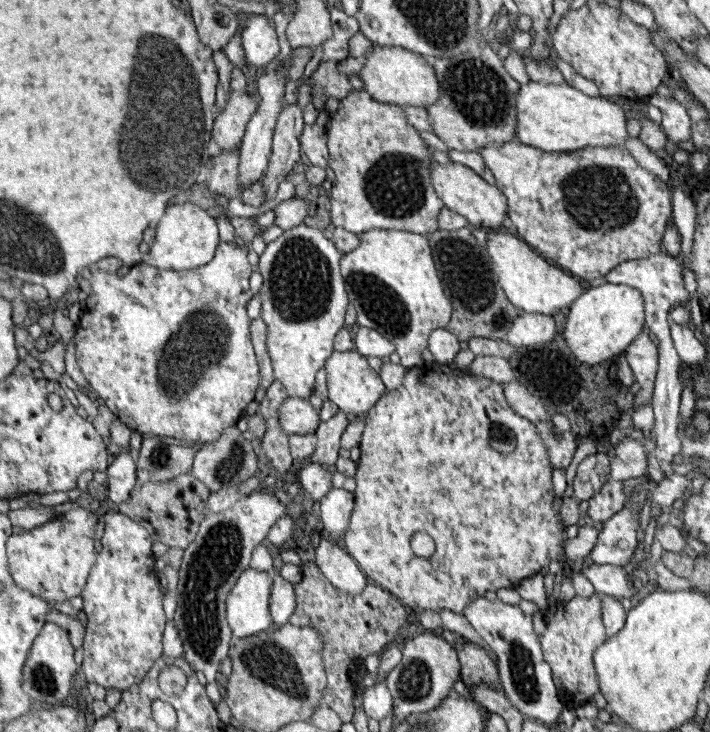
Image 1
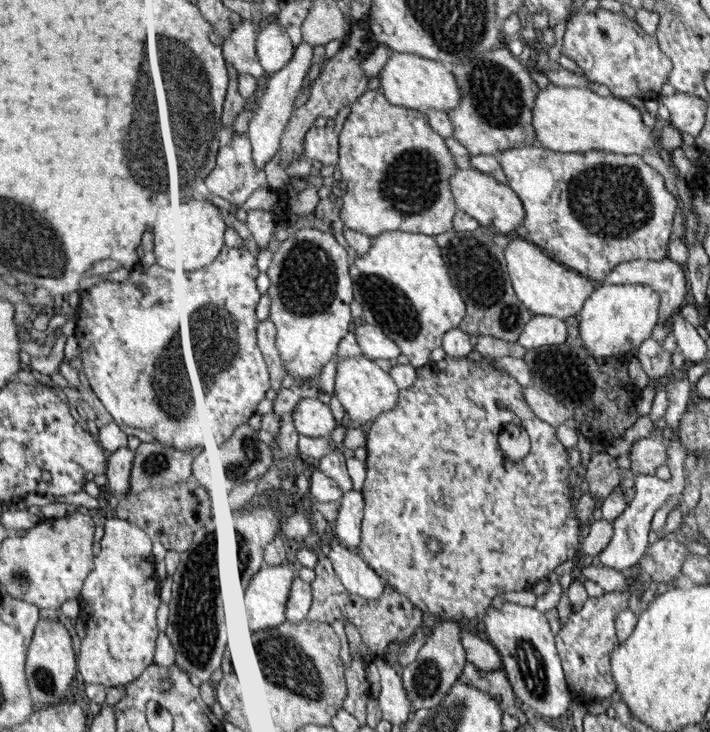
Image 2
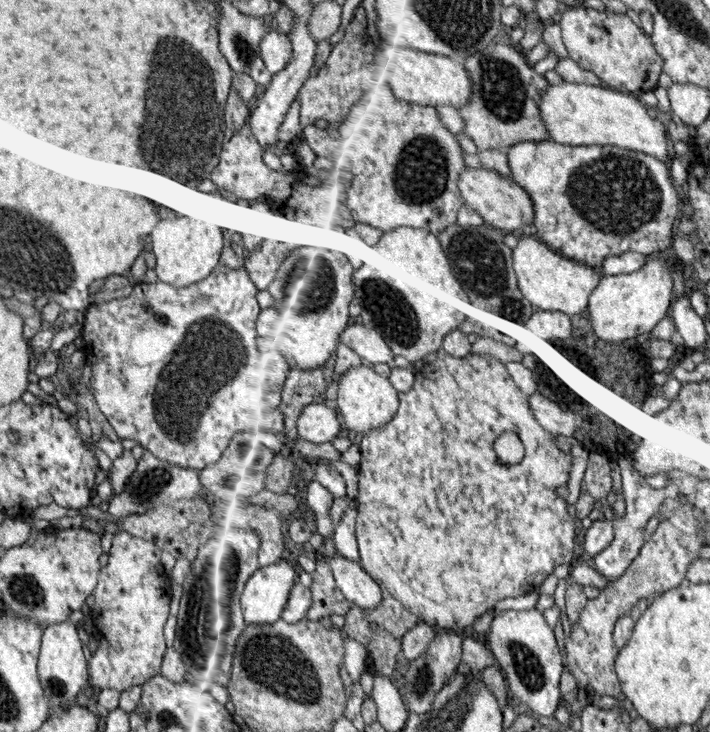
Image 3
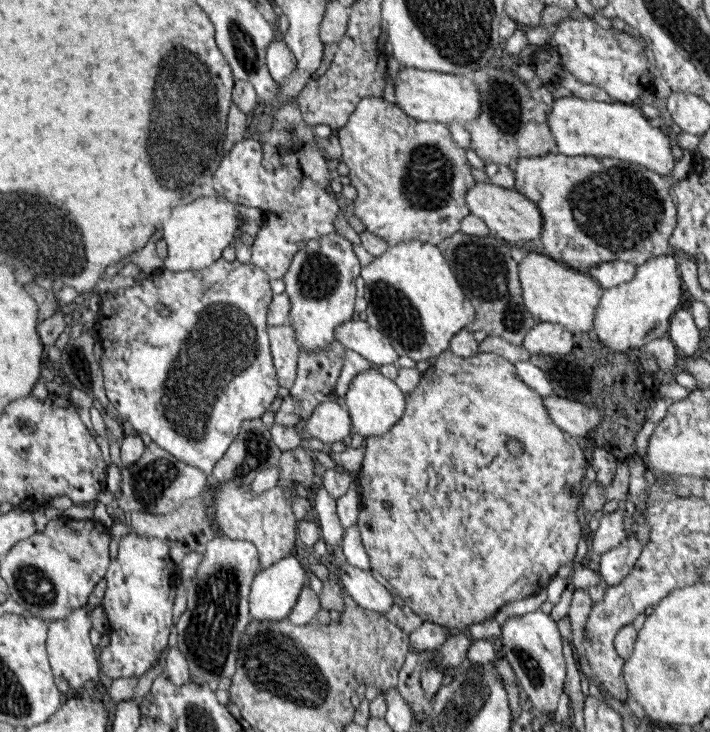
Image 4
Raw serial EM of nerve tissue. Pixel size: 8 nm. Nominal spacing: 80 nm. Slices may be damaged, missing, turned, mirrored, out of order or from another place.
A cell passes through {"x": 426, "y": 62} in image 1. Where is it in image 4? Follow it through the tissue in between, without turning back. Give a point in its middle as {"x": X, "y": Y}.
{"x": 424, "y": 96}

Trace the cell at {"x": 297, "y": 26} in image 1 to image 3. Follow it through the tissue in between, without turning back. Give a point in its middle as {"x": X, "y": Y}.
{"x": 324, "y": 21}

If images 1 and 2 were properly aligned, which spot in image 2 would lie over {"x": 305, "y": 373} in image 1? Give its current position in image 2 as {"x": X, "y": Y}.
{"x": 307, "y": 373}

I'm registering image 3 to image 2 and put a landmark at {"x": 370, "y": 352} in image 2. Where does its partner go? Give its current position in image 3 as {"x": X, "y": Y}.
{"x": 364, "y": 355}

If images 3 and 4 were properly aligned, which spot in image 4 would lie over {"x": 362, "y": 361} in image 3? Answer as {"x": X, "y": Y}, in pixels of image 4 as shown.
{"x": 364, "y": 359}

